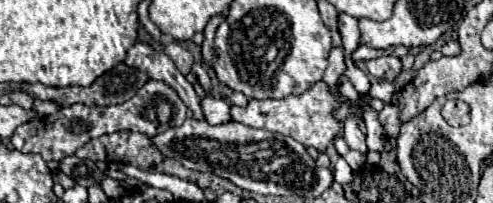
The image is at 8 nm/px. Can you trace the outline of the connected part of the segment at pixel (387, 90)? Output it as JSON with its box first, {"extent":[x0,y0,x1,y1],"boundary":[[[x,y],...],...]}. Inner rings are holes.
{"extent":[368,80,396,104],"boundary":[[[380,80],[380,82],[374,82],[374,84],[370,86],[368,96],[370,96],[370,98],[380,98],[380,100],[386,104],[388,100],[392,100],[394,92],[396,92],[394,84],[390,84],[390,82],[386,82],[386,80]]]}

